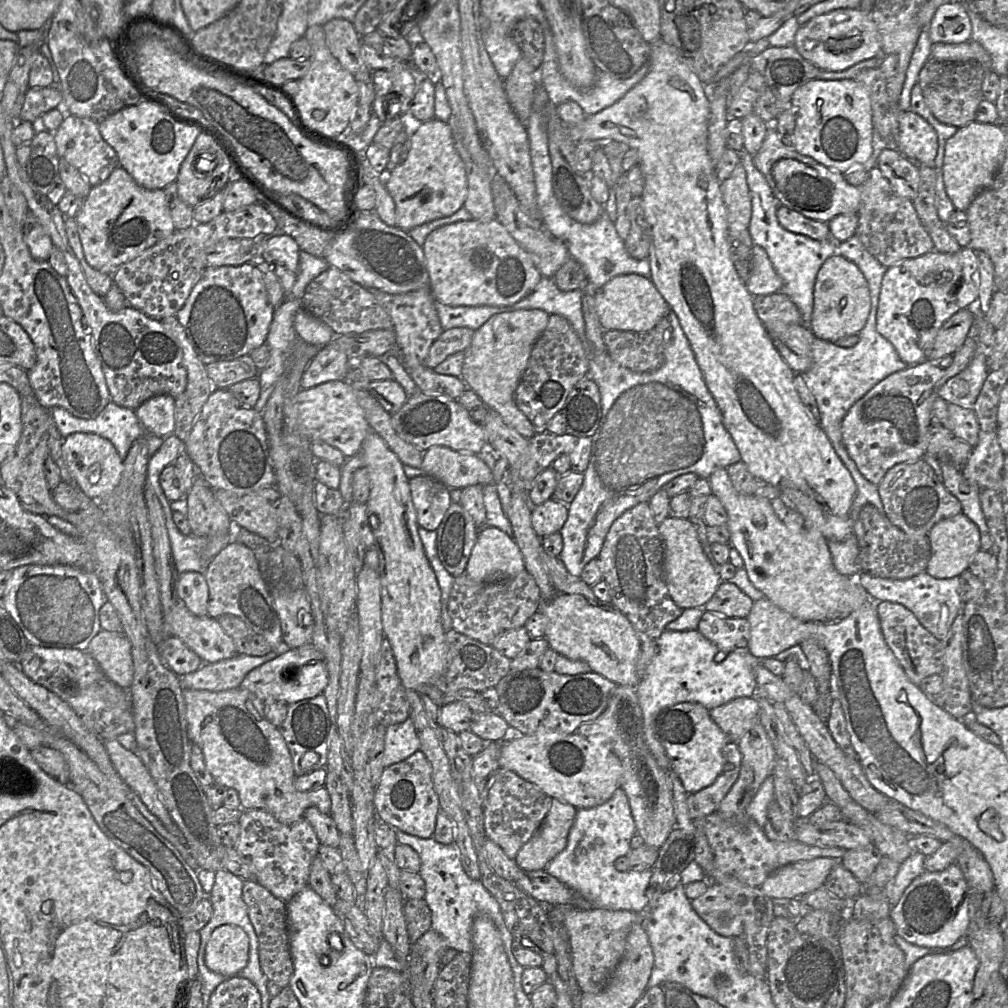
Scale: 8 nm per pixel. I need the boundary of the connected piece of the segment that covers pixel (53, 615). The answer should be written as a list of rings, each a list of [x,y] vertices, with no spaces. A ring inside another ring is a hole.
[[[30,564],[11,571],[1,604],[31,645],[85,651],[101,631],[99,613],[105,601],[95,572],[62,564]]]

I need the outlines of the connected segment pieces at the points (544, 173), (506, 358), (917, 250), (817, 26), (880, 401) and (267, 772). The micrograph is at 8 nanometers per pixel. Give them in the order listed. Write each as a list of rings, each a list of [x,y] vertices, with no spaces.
[[[531,112],[526,123],[526,130],[536,188],[536,201],[541,220],[552,236],[565,244],[571,257],[584,267],[588,277],[588,284],[590,284],[593,291],[599,290],[608,281],[619,275],[638,274],[650,278],[649,260],[638,260],[628,254],[624,241],[619,237],[615,229],[615,223],[610,220],[607,213],[603,212],[593,223],[584,224],[572,219],[561,208],[552,187],[552,164],[549,155],[548,137],[541,124],[539,113]]]
[[[521,309],[495,314],[474,331],[472,342],[465,351],[462,380],[489,409],[496,411],[501,416],[507,426],[526,439],[532,438],[536,433],[528,418],[518,409],[515,403],[515,392],[526,370],[532,348],[547,327],[548,320],[549,314],[541,309]]]
[[[878,167],[867,168],[868,177],[860,186],[861,204],[855,233],[867,251],[887,268],[936,251],[932,238],[920,222],[913,201],[899,196]]]
[[[839,8],[813,17],[799,26],[794,46],[799,54],[822,71],[843,71],[881,53],[881,37],[872,15],[859,8]]]
[[[968,336],[953,354],[948,368],[939,367],[939,361],[924,361],[892,373],[849,409],[841,425],[842,441],[848,455],[869,482],[878,486],[894,465],[916,461],[927,452],[931,408],[935,398],[939,397],[937,390],[968,366],[977,350],[977,342]]]
[[[240,687],[224,691],[183,689],[186,706],[188,737],[197,745],[204,757],[207,770],[226,789],[237,791],[241,809],[261,809],[269,812],[280,823],[291,825],[301,818],[308,807],[314,806],[321,813],[329,814],[331,799],[323,786],[317,790],[299,792],[294,787],[295,774],[292,758],[278,729],[265,716],[265,702],[252,692]]]

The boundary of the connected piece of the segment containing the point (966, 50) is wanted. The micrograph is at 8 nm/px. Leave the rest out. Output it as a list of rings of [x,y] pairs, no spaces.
[[[972,39],[959,44],[934,43],[930,59],[946,62],[976,61],[987,70],[991,66],[991,57],[987,50]]]

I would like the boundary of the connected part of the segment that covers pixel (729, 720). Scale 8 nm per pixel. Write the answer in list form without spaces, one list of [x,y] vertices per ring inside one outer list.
[[[756,697],[736,698],[709,710],[711,718],[724,732],[728,742],[738,742],[759,721],[759,712]]]

